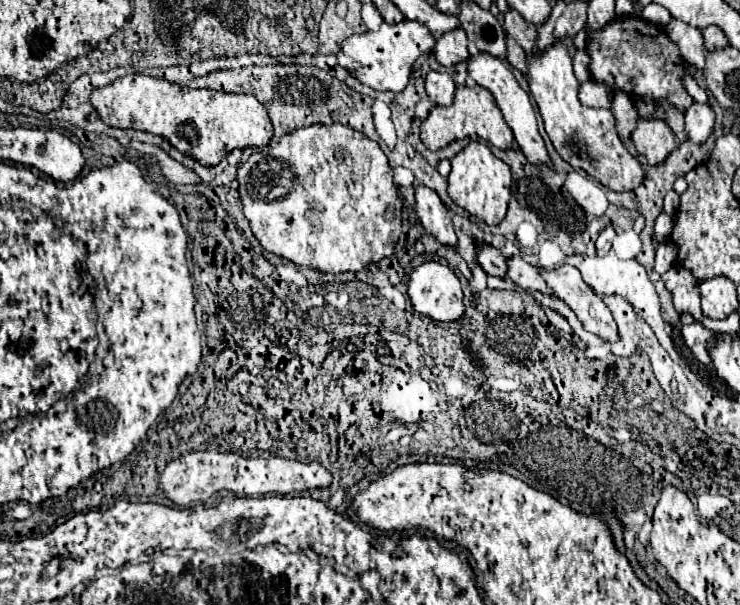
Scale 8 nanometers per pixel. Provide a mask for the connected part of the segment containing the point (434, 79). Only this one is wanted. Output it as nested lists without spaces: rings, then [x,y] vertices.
[[[428,72],[426,94],[434,106],[450,106],[454,100],[454,80],[446,72]]]

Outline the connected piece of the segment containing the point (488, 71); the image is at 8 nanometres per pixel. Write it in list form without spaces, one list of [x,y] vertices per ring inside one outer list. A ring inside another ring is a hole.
[[[478,54],[478,56],[472,56],[468,60],[468,76],[480,84],[482,88],[490,90],[492,96],[496,98],[496,104],[498,108],[502,110],[502,116],[506,120],[506,124],[512,128],[514,132],[514,138],[520,146],[520,150],[524,152],[524,156],[534,164],[534,166],[542,166],[542,164],[550,164],[550,156],[546,152],[546,144],[544,144],[544,138],[540,136],[538,132],[538,124],[536,124],[536,114],[534,114],[534,106],[530,104],[530,98],[528,94],[520,88],[520,84],[516,82],[512,70],[498,58],[494,56],[488,56],[488,54]]]

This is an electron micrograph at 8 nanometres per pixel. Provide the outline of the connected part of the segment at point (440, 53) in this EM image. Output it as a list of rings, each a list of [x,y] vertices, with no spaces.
[[[458,26],[456,30],[450,30],[446,34],[442,34],[436,40],[434,56],[446,68],[454,66],[454,64],[460,64],[460,62],[464,62],[464,60],[470,58],[470,52],[466,48],[466,32],[462,30],[462,26]]]

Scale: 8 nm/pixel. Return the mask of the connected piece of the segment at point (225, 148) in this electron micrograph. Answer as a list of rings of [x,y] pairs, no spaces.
[[[130,74],[104,88],[94,88],[90,104],[108,126],[144,130],[162,136],[202,166],[216,166],[236,148],[264,148],[272,138],[272,122],[254,96],[182,88],[144,74]]]

